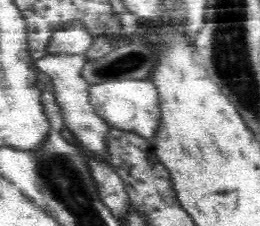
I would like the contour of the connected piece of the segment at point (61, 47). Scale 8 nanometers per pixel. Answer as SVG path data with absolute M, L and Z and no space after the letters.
M72 20L52 33L44 54L84 54L91 48L94 38L82 22Z

